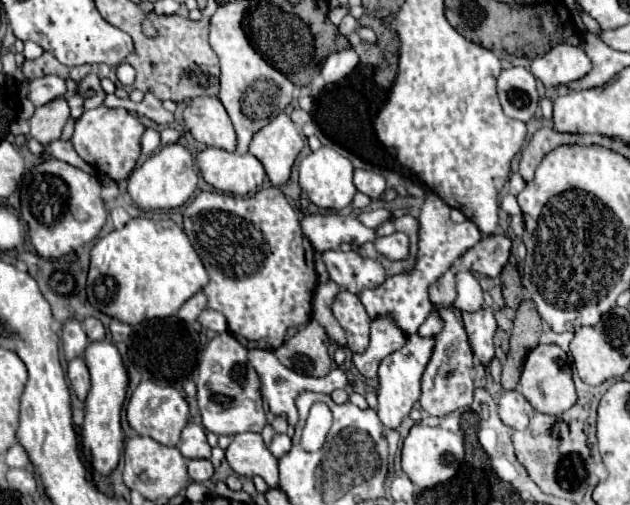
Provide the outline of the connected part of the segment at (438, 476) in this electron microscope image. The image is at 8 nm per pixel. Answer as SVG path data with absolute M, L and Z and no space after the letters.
M414 425L404 439L402 447L402 471L410 477L410 481L422 489L434 487L438 483L448 481L456 475L460 463L464 459L464 439L462 435L456 435L452 431L446 431L442 427L426 427L426 425Z

